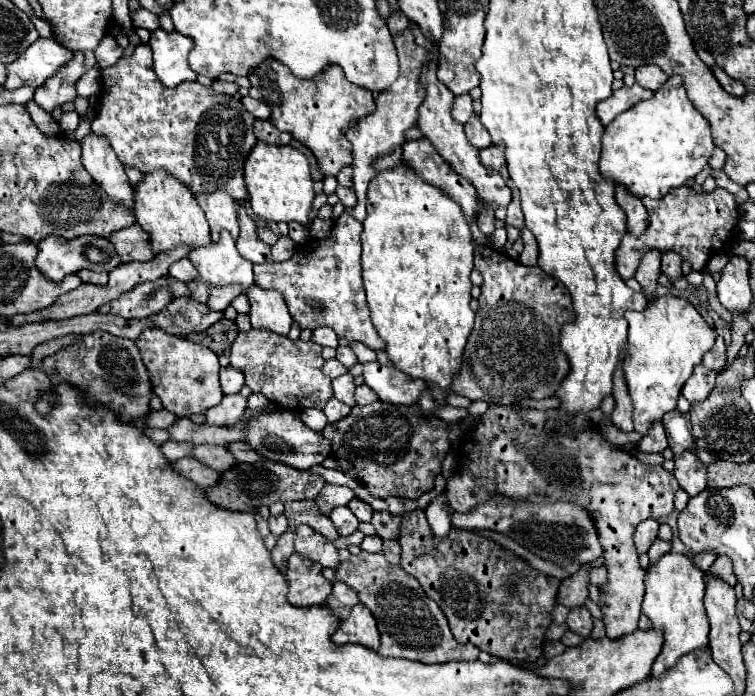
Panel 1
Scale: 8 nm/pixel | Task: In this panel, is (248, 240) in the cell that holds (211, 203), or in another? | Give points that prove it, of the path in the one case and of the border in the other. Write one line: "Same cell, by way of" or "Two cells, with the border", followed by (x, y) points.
Two cells, with the border (235, 241), (238, 239), (239, 236), (238, 208), (240, 202)

